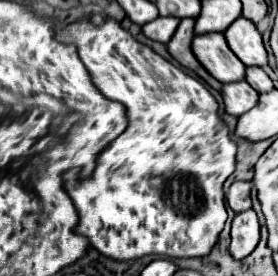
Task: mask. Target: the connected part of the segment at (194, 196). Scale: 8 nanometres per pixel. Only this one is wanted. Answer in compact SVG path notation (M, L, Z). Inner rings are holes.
M84 16L70 24L58 26L56 40L74 44L98 92L126 108L128 126L114 138L96 158L96 166L88 178L82 178L78 168L62 174L62 186L72 198L78 224L74 232L84 236L92 248L114 260L134 260L148 254L168 258L206 256L218 242L226 222L222 184L236 166L236 144L228 138L228 126L218 116L216 98L182 68L164 60L150 46L138 42L114 18L96 24ZM122 184L122 192L116 190Z

